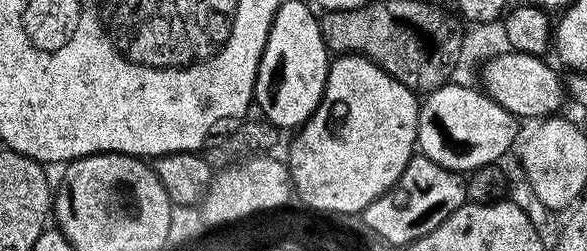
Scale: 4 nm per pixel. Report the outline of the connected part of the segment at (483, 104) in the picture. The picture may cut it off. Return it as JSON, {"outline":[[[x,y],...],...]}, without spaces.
{"outline":[[[448,82],[428,93],[420,103],[418,138],[420,155],[443,169],[467,174],[495,164],[514,144],[522,121],[472,85]]]}

